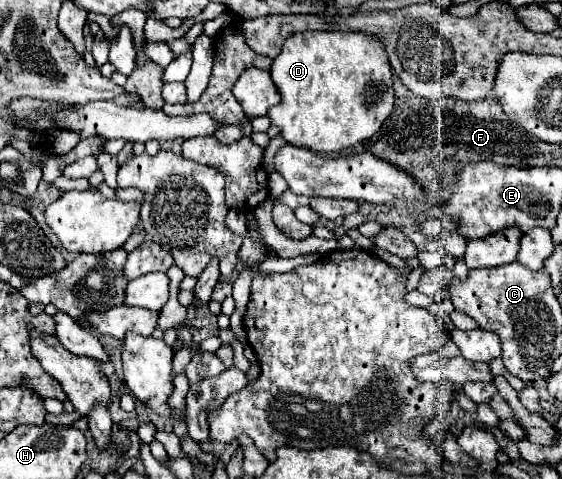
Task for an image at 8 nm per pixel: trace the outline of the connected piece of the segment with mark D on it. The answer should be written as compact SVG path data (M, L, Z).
M307 31L287 37L279 57L271 65L271 81L281 95L281 103L271 107L267 117L271 125L279 129L279 135L295 145L307 147L317 155L339 153L357 143L371 139L393 109L393 87L391 87L391 65L383 45L357 31Z

